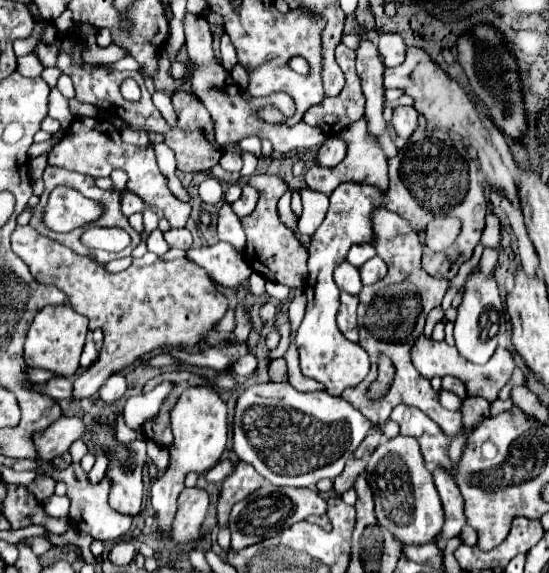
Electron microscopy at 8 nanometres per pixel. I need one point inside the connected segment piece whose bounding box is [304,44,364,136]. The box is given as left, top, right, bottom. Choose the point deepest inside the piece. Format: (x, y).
(334, 114)

